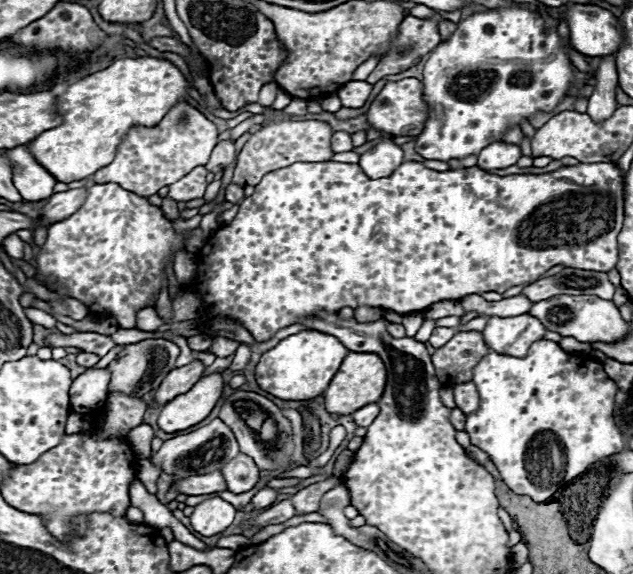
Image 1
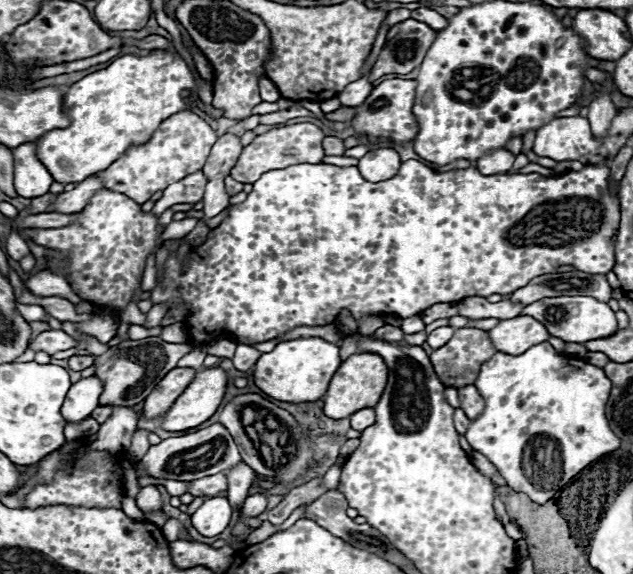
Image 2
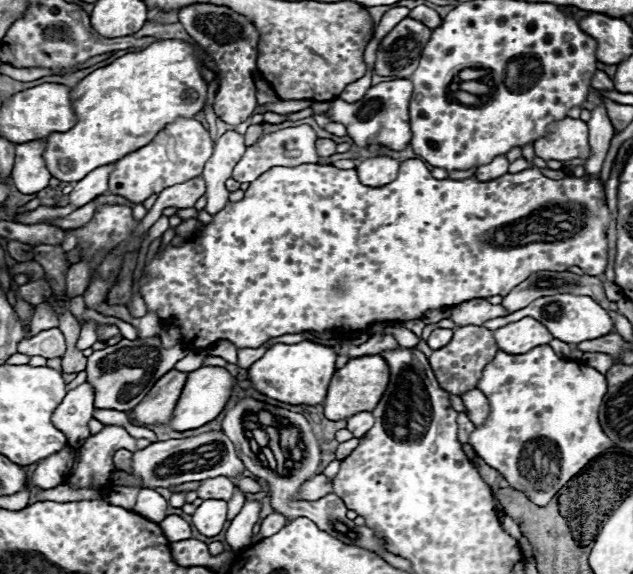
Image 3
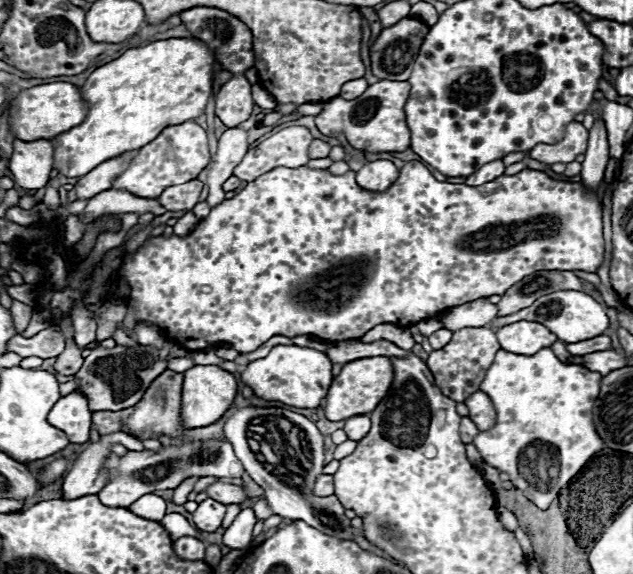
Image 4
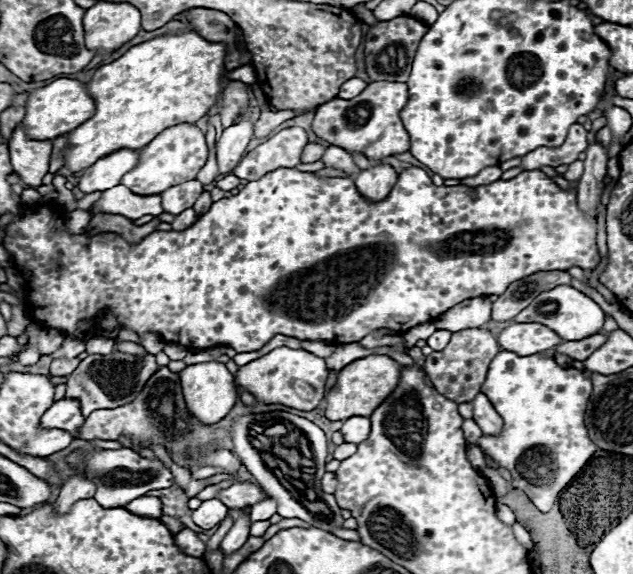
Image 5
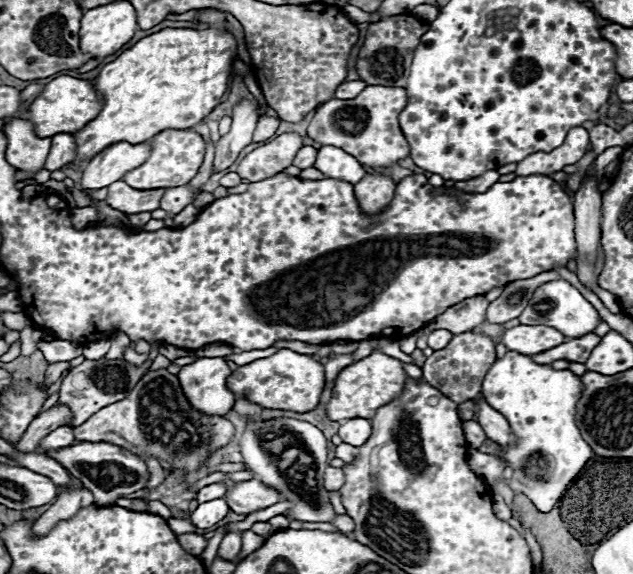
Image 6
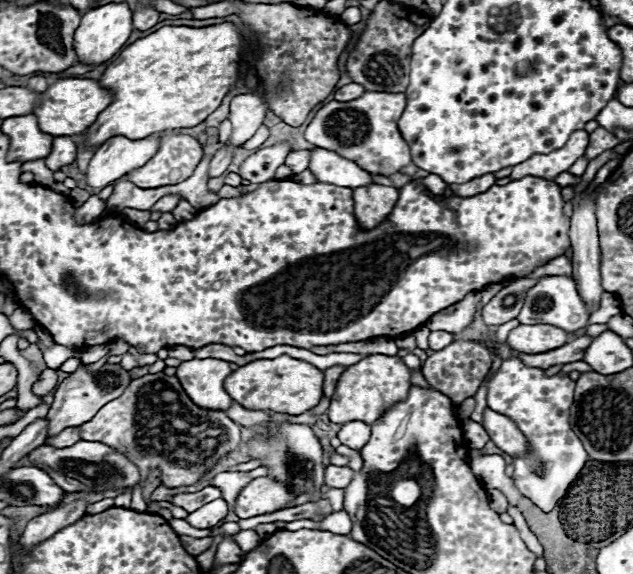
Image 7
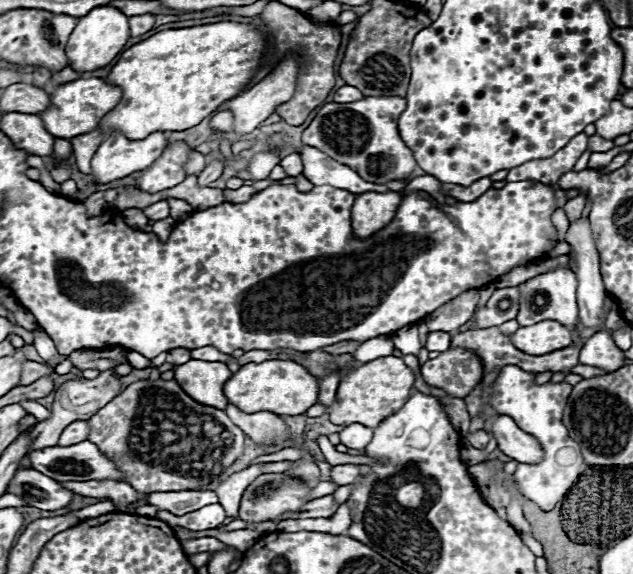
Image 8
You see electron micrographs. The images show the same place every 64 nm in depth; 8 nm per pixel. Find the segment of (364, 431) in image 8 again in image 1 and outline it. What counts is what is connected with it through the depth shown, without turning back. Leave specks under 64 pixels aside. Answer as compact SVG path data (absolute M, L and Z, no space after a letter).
M366 404L366 406L362 406L360 410L356 410L356 412L352 414L352 418L354 418L356 426L370 426L370 424L374 422L374 418L378 416L378 412L380 412L378 404Z

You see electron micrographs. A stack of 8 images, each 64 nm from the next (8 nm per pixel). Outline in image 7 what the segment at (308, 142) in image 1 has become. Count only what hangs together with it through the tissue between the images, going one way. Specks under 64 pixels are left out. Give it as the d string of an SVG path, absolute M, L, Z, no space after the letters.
M278 142L268 148L258 148L252 156L248 156L240 166L240 176L248 182L260 184L274 178L276 168L286 162L286 156L292 152L290 142Z

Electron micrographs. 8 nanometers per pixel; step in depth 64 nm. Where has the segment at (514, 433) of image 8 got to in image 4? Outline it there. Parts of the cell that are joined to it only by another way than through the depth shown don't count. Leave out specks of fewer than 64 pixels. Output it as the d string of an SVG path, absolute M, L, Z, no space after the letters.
M480 390L470 394L466 400L466 406L470 410L470 418L472 422L480 428L480 430L488 430L490 426L494 426L494 406L490 402L490 398L486 398L486 394L482 394Z

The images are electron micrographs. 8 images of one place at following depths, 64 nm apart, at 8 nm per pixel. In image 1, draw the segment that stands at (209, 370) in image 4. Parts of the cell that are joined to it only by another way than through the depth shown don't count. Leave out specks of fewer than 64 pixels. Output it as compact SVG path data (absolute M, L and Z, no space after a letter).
M220 374L200 378L186 394L176 396L162 408L158 416L160 430L172 434L198 424L212 412L212 408L220 400L220 394L222 394Z

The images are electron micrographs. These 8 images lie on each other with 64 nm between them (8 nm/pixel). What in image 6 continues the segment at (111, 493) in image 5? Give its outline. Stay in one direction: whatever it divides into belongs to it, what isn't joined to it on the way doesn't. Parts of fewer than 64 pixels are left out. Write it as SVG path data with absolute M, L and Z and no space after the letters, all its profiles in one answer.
M80 442L76 446L68 446L62 450L46 452L50 458L60 462L74 478L82 480L82 484L94 492L94 502L100 506L112 506L118 498L130 498L130 494L146 488L150 472L144 460L126 448L106 444L106 442Z

